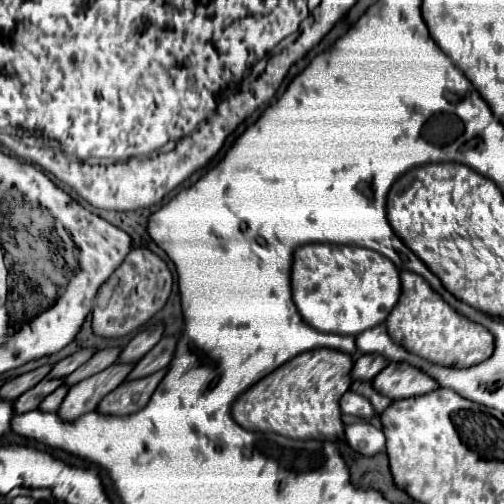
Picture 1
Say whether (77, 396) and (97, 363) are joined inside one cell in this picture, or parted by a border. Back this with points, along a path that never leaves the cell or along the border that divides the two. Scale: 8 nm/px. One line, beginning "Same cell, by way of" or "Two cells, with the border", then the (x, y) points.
Two cells, with the border (69, 389), (82, 382), (82, 380), (90, 378), (90, 376), (94, 376), (94, 374), (98, 374), (98, 372), (102, 372), (108, 366), (116, 363)

